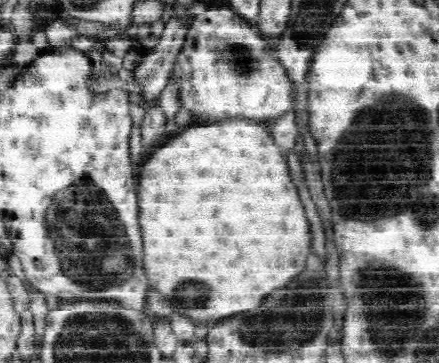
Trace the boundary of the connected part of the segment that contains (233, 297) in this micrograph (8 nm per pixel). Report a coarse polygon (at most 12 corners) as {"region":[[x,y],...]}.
{"region":[[194,121],[137,176],[150,290],[200,323],[300,273],[270,124]]}

